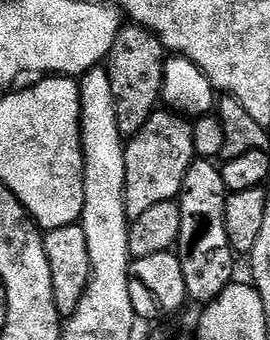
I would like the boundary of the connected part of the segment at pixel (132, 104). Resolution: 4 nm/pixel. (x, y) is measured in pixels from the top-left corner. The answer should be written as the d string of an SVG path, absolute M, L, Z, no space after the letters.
M136 24L122 25L120 32L115 36L115 44L111 44L111 52L107 59L107 69L111 80L111 92L115 96L115 108L121 133L126 136L138 134L147 124L154 110L158 109L161 102L161 85L163 72L167 61L165 45L159 41L147 28Z

